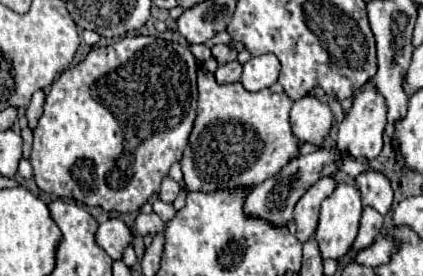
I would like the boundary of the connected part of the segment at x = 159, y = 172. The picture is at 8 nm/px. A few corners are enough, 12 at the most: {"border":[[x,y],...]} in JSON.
{"border":[[176,42],[94,46],[48,90],[46,194],[122,214],[196,118]]}

